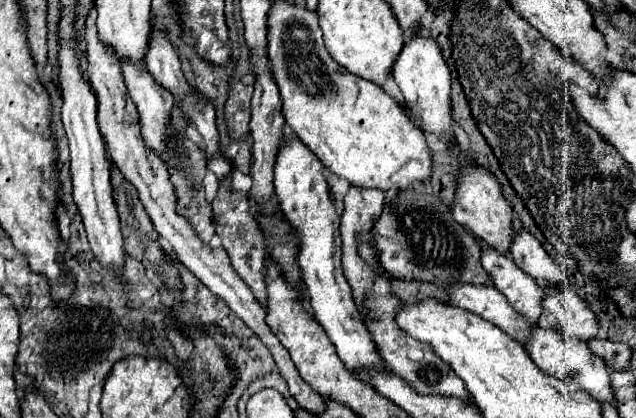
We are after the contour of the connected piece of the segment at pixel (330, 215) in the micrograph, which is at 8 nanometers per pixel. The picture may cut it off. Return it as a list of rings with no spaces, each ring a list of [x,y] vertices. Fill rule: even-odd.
[[[294,138],[292,146],[284,144],[280,148],[280,158],[276,160],[276,198],[280,202],[280,210],[288,218],[276,220],[276,258],[280,258],[280,266],[288,266],[288,278],[306,286],[306,298],[310,298],[310,306],[314,318],[320,322],[330,342],[336,346],[336,352],[348,370],[360,370],[360,366],[382,366],[376,348],[372,346],[372,336],[364,322],[360,322],[360,312],[356,310],[352,288],[342,270],[342,240],[340,240],[340,216],[336,212],[336,204],[330,192],[330,186],[322,174],[324,166],[316,160],[316,156]],[[292,228],[296,234],[292,234]],[[296,236],[298,236],[298,262],[296,262]],[[300,266],[300,268],[298,268]]]

